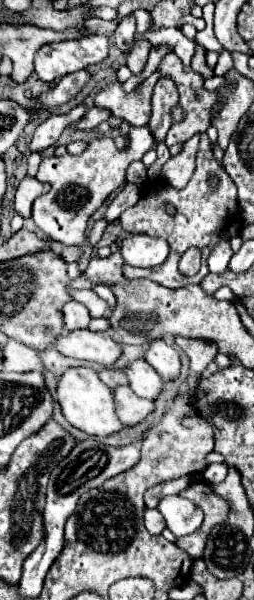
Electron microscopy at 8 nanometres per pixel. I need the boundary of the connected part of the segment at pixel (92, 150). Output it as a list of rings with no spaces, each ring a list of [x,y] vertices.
[[[132,127],[130,129],[130,147],[128,151],[118,151],[114,141],[110,137],[100,137],[90,141],[86,151],[82,155],[70,155],[66,153],[64,157],[48,157],[42,161],[36,173],[38,181],[50,183],[52,189],[50,193],[38,197],[32,207],[32,219],[36,227],[54,241],[60,241],[64,245],[84,245],[86,251],[78,259],[80,267],[84,269],[88,259],[90,259],[90,245],[86,245],[86,223],[94,215],[94,211],[114,193],[118,187],[126,183],[126,169],[132,161],[142,159],[146,151],[154,147],[154,137],[152,131],[144,127]]]

